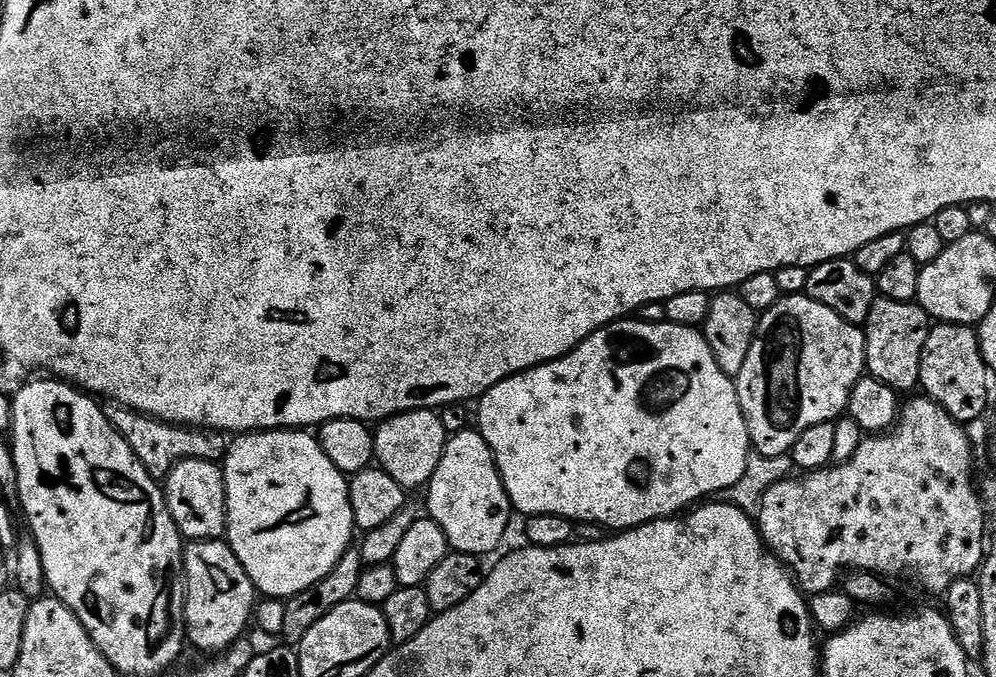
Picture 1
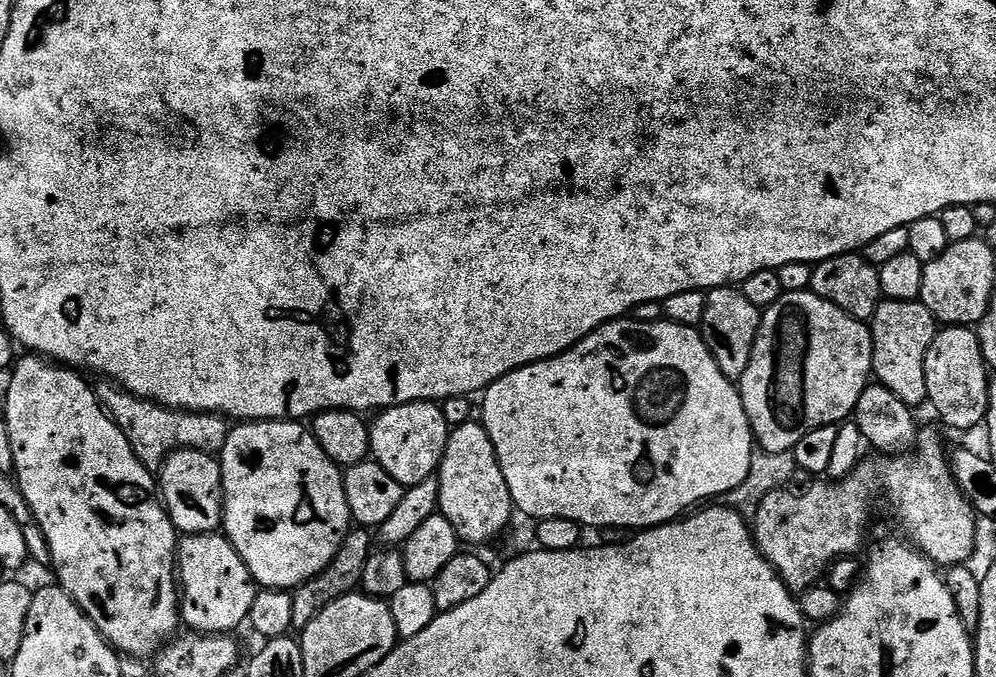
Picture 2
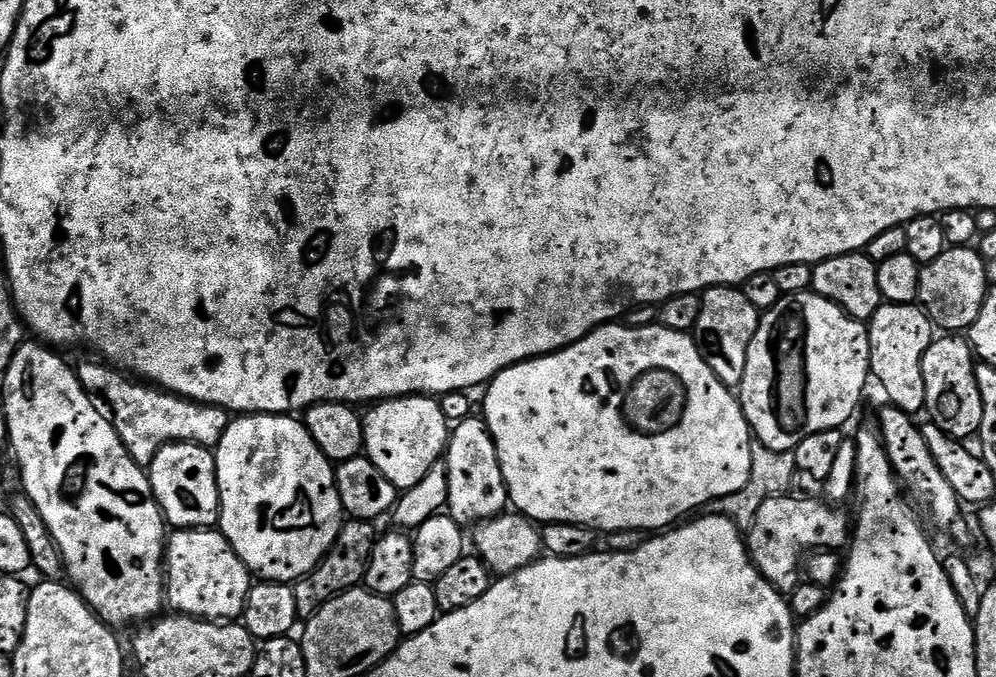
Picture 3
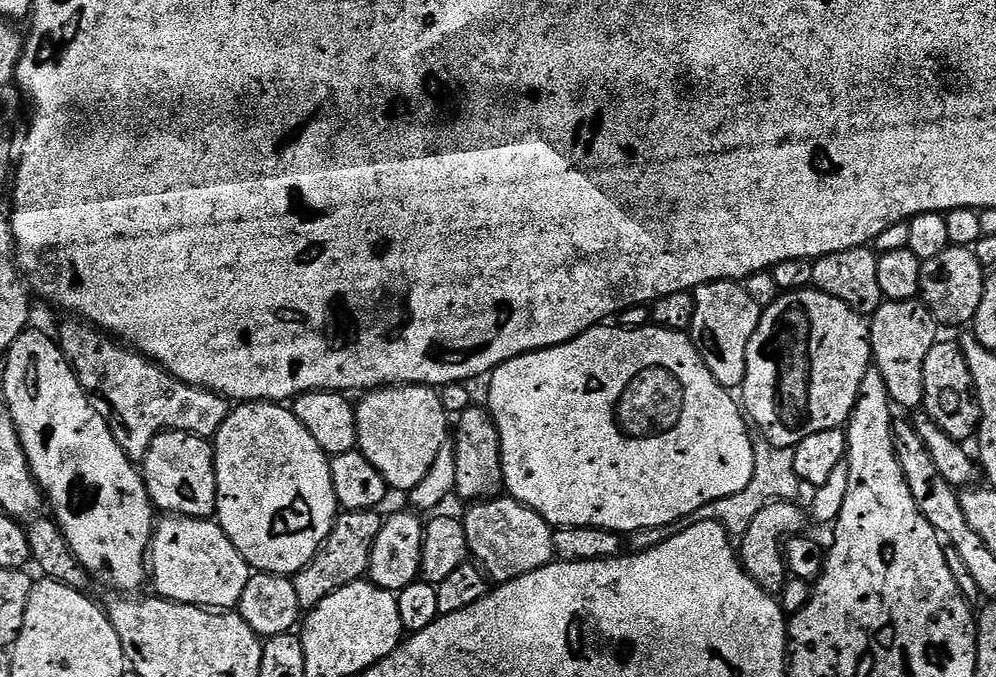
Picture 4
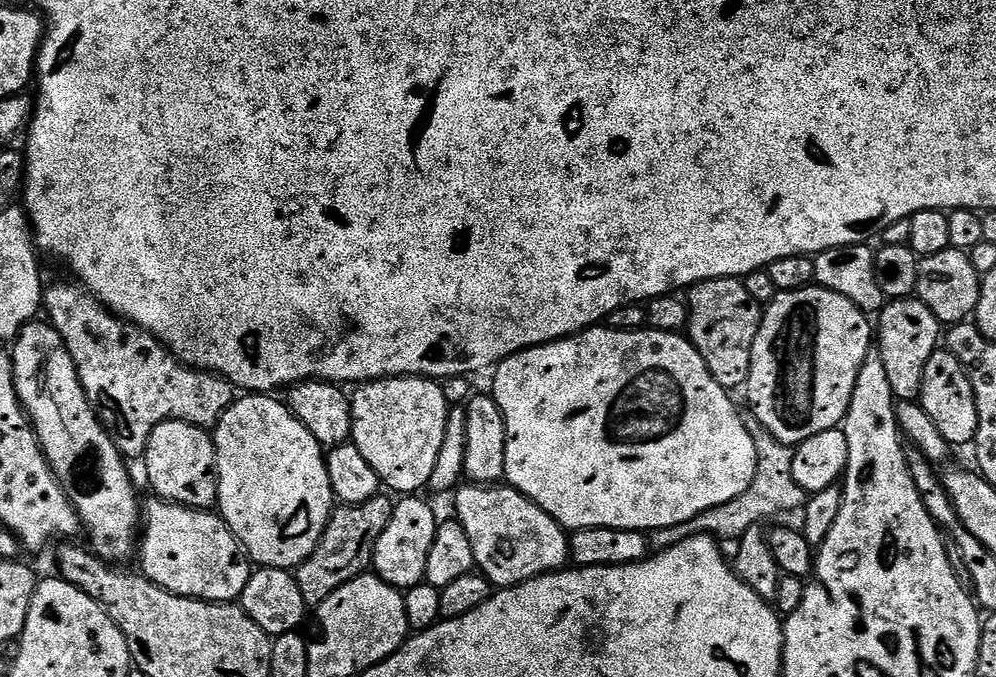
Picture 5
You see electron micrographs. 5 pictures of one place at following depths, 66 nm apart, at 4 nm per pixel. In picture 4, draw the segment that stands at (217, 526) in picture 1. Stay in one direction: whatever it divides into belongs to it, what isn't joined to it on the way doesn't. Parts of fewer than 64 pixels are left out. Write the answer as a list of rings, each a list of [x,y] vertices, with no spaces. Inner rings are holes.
[[[163,432],[154,438],[146,458],[142,462],[144,485],[153,505],[164,514],[189,516],[195,520],[207,520],[216,515],[216,454],[213,445],[189,432]]]

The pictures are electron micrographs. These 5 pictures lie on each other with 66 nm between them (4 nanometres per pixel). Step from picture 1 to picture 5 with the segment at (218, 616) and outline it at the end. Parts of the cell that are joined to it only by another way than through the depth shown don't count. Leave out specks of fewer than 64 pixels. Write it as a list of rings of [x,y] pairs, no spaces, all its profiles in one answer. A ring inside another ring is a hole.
[[[145,499],[142,504],[143,528],[138,560],[140,556],[139,567],[143,575],[175,596],[208,600],[211,604],[239,601],[254,568],[224,517],[212,510],[151,499]]]

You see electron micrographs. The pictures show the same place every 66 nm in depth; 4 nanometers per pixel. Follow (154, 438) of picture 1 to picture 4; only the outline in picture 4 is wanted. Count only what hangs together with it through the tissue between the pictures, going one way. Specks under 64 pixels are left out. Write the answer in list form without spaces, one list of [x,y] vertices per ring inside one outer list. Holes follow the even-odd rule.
[[[68,318],[60,328],[58,343],[76,377],[88,394],[88,401],[110,426],[118,446],[133,462],[143,462],[154,438],[163,432],[189,432],[211,441],[231,414],[233,401],[219,392],[190,386],[174,378],[155,360],[133,352],[108,333],[79,319]]]

